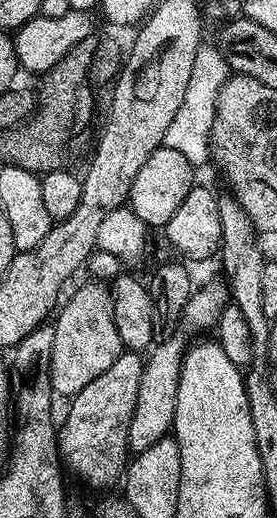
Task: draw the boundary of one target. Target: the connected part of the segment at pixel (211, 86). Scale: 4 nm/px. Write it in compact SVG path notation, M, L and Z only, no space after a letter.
M202 47L197 50L194 66L191 67L191 79L187 82L187 95L183 95L183 107L179 107L171 127L167 127L164 144L166 149L174 149L179 151L179 155L187 155L187 159L195 167L201 167L204 161L210 160L209 131L213 126L217 95L230 75L229 64L225 62L225 54L220 48Z

